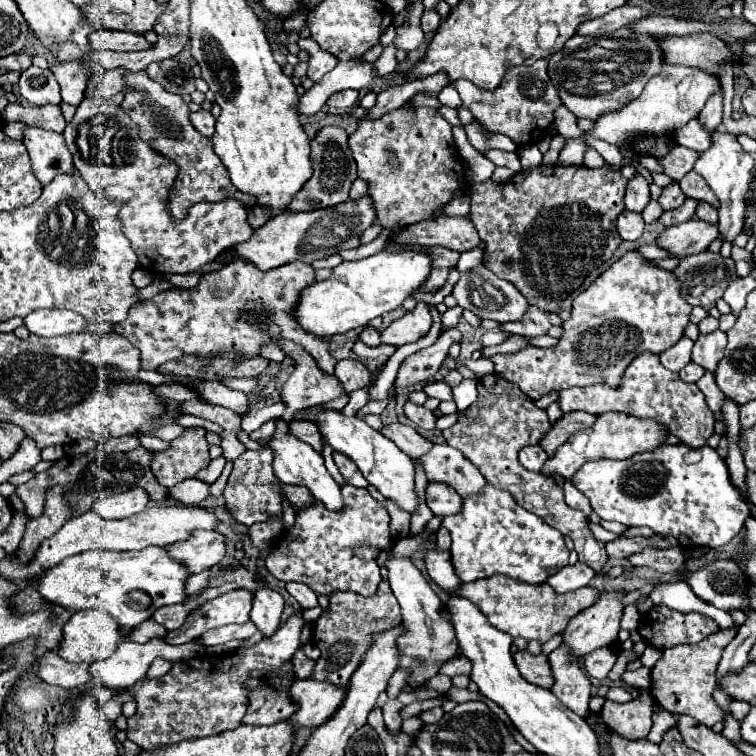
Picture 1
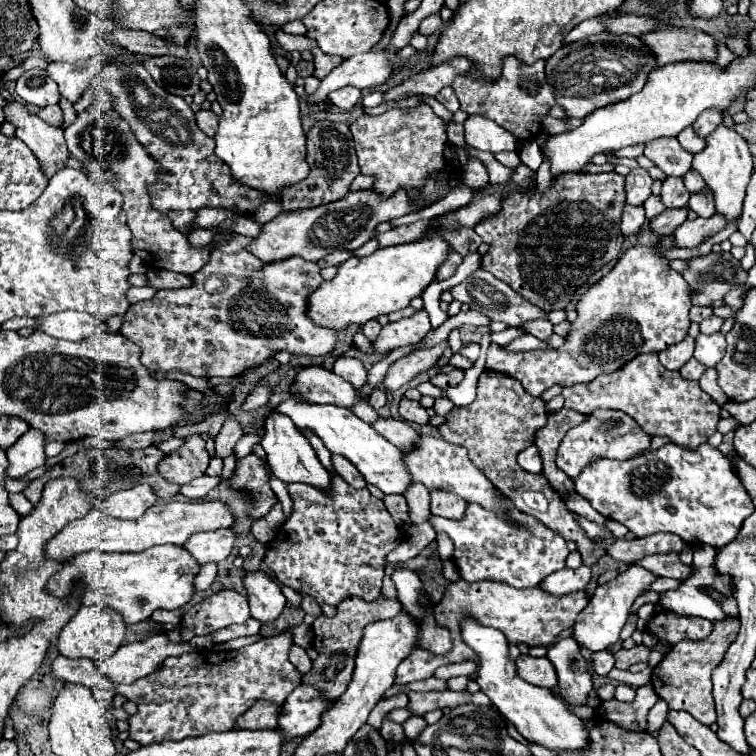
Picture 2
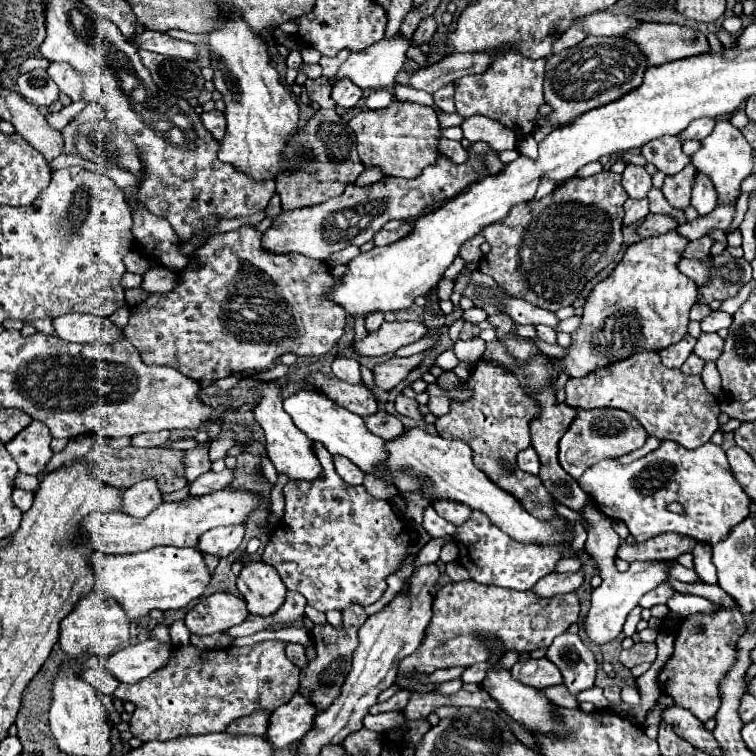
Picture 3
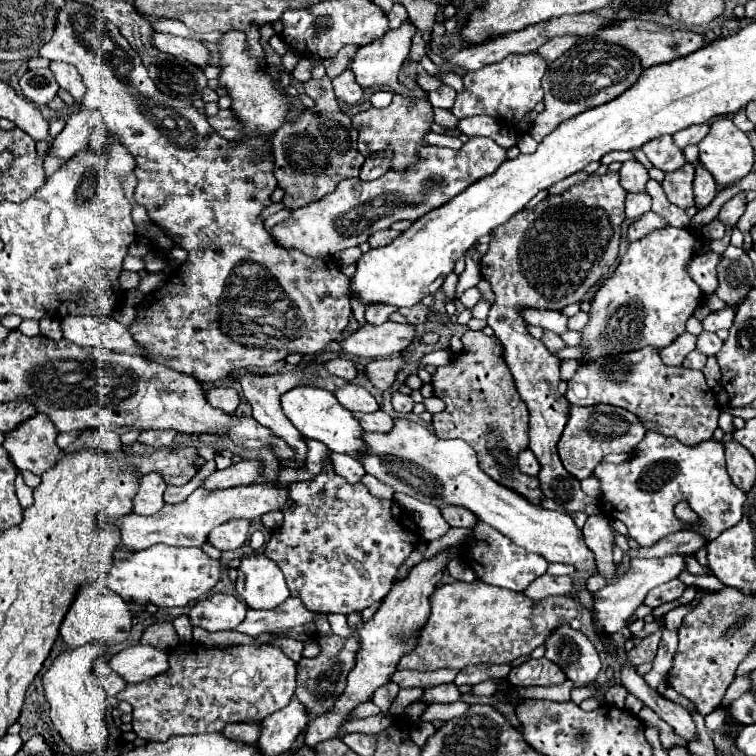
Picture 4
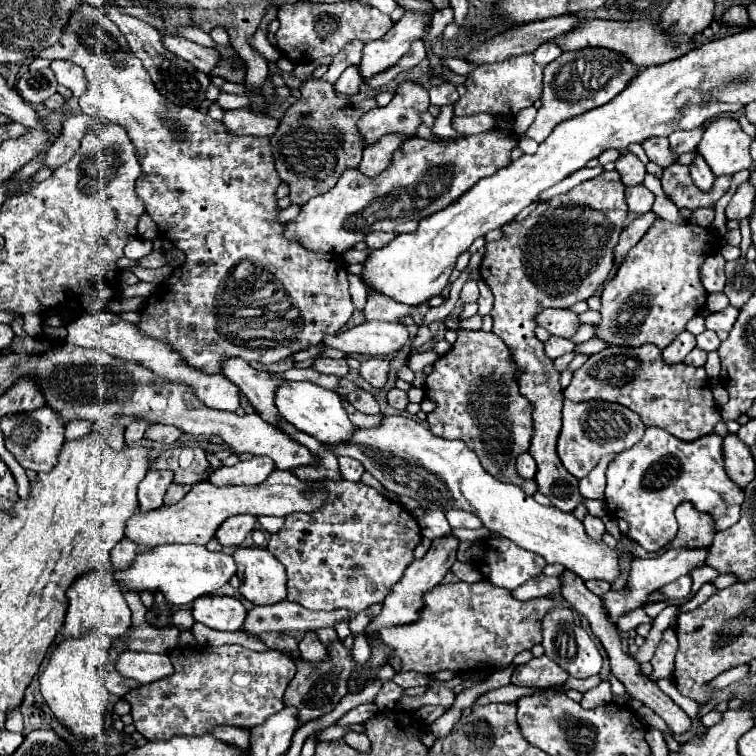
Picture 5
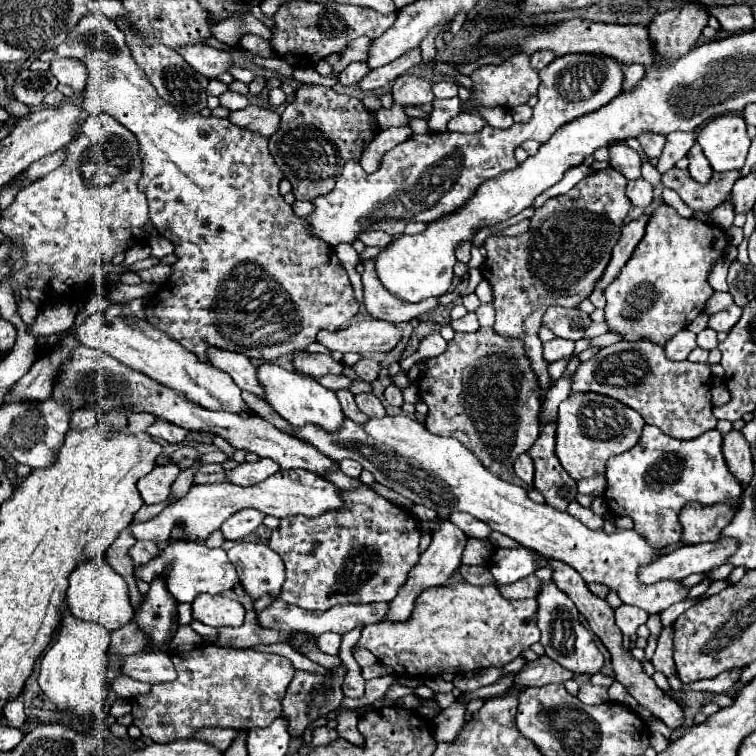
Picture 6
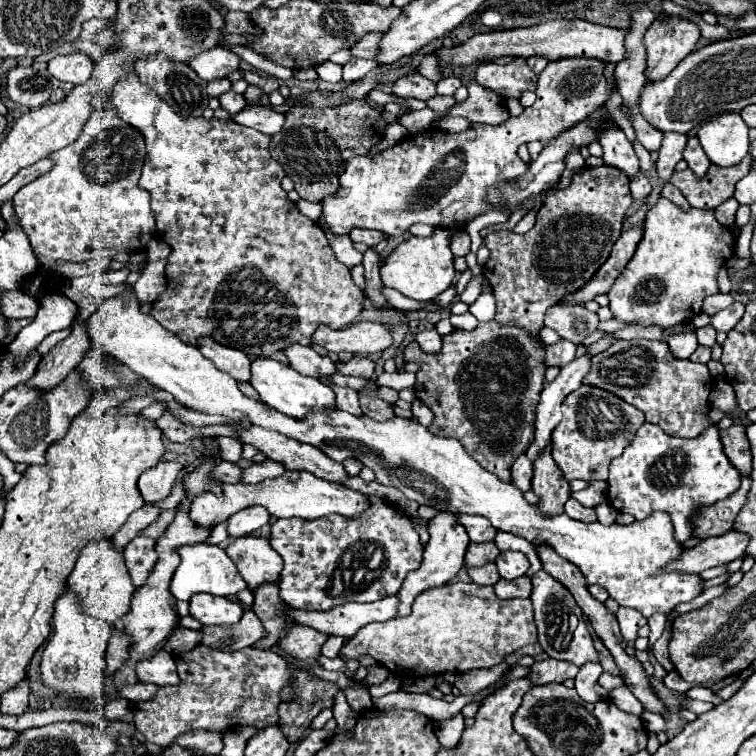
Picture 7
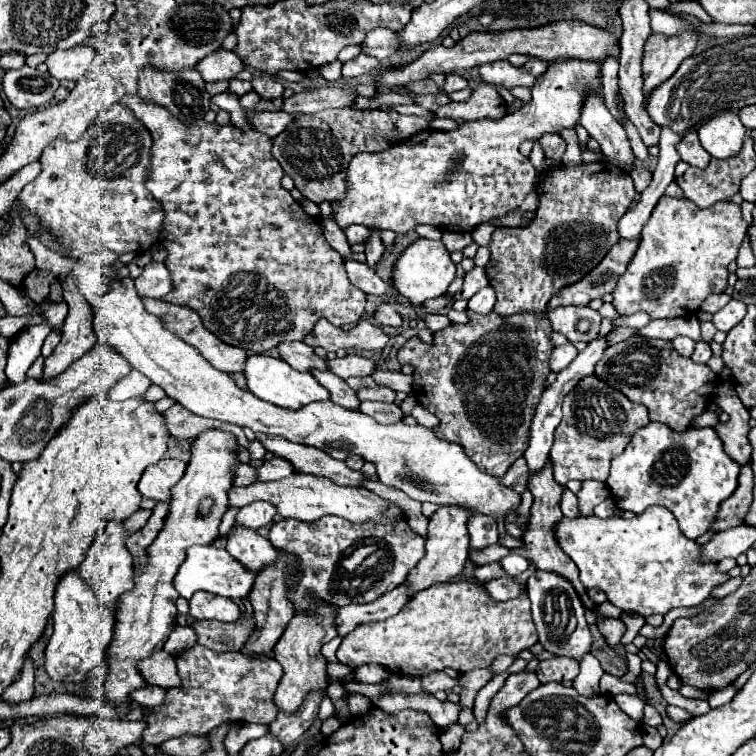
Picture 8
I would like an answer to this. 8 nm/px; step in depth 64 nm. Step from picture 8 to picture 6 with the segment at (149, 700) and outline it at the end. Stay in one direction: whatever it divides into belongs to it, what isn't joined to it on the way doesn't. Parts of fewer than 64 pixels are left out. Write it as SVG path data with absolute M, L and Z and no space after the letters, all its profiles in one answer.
M118 676L112 680L112 690L120 696L120 698L126 698L126 700L132 700L140 694L148 694L150 692L150 684L146 682L138 682L138 680L132 680L128 676Z

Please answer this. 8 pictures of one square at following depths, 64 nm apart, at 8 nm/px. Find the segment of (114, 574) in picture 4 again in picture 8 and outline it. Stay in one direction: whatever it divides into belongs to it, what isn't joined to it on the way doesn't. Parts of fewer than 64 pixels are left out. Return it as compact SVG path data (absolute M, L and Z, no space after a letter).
M192 546L186 550L186 560L180 566L174 586L180 596L190 598L194 592L204 590L212 594L220 594L232 600L242 600L252 592L252 584L256 580L256 572L248 572L238 560L234 560L224 548L218 546Z

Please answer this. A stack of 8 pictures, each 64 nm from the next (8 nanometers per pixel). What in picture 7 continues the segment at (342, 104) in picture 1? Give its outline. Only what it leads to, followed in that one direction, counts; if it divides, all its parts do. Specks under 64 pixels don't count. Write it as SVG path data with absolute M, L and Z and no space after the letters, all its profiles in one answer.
M356 58L350 60L344 66L344 80L352 82L352 80L362 80L370 70L374 70L378 64L374 60L364 60L364 58Z

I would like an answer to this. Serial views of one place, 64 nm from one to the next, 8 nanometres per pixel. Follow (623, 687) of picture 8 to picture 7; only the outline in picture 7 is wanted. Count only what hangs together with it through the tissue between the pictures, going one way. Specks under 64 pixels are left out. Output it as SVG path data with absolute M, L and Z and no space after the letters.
M602 672L602 676L600 676L598 684L600 684L606 692L612 692L614 688L626 686L626 684L624 684L624 680L622 680L620 676L612 676L612 674L606 674L606 672Z

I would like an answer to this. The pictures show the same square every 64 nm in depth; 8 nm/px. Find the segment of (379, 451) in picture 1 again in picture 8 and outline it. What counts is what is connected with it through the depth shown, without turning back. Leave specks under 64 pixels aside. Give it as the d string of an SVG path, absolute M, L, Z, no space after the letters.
M250 354L246 358L244 376L248 390L258 396L264 402L282 406L282 408L302 408L304 404L310 404L314 400L328 400L328 390L318 384L318 380L310 372L296 372L292 366L288 366L282 358L272 358L266 354Z

